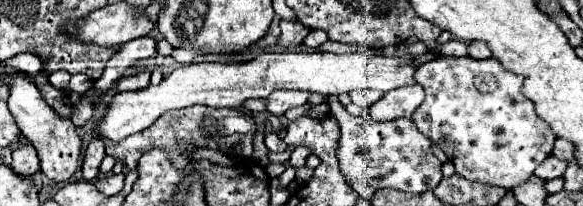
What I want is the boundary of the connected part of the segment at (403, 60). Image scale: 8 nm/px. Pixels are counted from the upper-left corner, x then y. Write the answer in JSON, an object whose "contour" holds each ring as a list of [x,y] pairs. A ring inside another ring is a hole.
{"contour":[[[281,51],[261,53],[247,63],[197,63],[183,65],[165,77],[159,85],[149,85],[133,93],[117,93],[107,105],[107,115],[95,127],[95,137],[121,141],[133,133],[151,127],[163,113],[191,105],[231,107],[239,109],[247,99],[267,99],[275,89],[297,89],[321,95],[341,95],[355,89],[391,91],[405,85],[415,85],[417,65],[411,55],[385,57],[373,53],[313,53],[313,51]]]}

